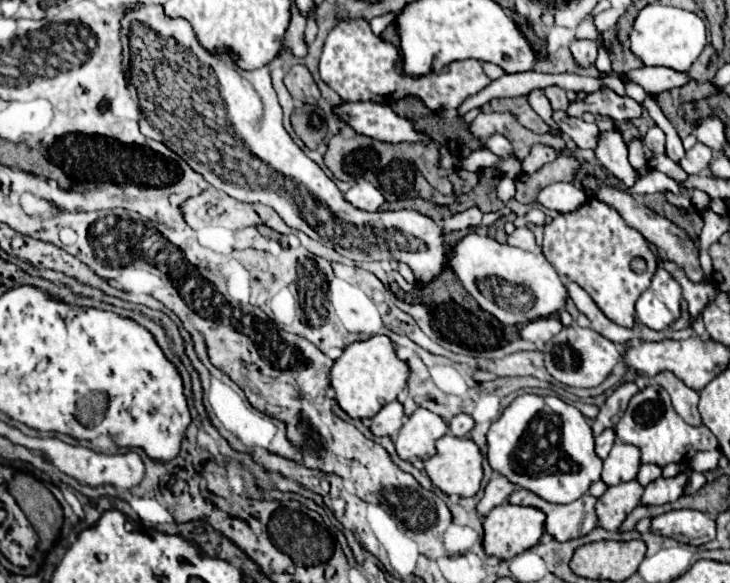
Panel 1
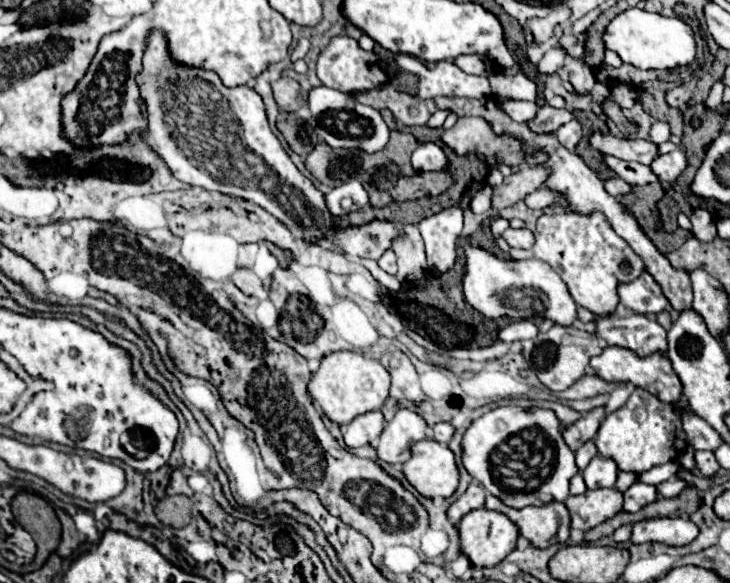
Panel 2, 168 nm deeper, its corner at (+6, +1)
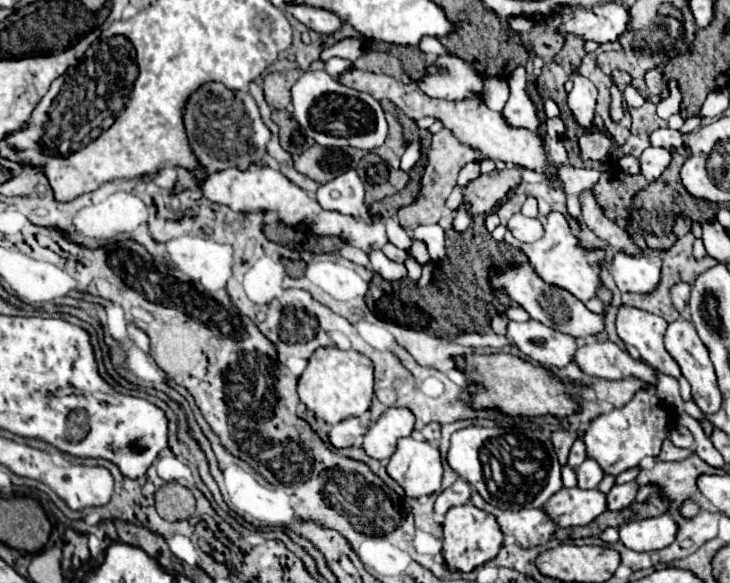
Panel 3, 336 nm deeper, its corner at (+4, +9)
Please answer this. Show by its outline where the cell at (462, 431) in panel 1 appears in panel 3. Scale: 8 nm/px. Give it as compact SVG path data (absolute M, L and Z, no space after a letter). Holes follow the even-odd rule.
M430 422L430 424L424 426L420 432L422 432L424 440L428 440L428 442L432 442L432 444L436 444L436 442L440 440L440 424L436 424L436 422Z

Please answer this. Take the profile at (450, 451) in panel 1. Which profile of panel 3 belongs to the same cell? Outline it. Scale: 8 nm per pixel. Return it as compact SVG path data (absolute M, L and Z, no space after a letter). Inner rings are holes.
M412 436L402 438L386 464L386 472L410 498L436 494L442 482L440 450L426 440L414 440Z

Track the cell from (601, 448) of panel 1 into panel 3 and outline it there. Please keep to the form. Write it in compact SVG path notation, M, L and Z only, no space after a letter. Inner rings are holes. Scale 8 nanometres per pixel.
M576 438L576 440L574 440L574 444L572 444L572 448L570 448L568 464L570 464L572 468L576 468L576 466L580 466L580 464L582 464L584 460L586 460L586 450L584 450L584 442L582 442L580 438Z

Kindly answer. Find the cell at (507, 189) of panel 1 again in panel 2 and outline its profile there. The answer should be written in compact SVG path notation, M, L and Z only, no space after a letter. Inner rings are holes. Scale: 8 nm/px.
M490 186L480 188L480 190L476 192L476 196L472 198L470 208L472 208L472 212L476 212L476 214L490 212L490 208L492 208L492 188L490 188Z

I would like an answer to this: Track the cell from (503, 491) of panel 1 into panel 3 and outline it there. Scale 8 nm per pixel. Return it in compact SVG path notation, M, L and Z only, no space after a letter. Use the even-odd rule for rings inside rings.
M456 480L450 488L442 490L434 502L434 514L436 520L440 522L444 518L444 514L452 508L452 506L462 506L470 502L470 494L472 494L472 486L464 480Z

